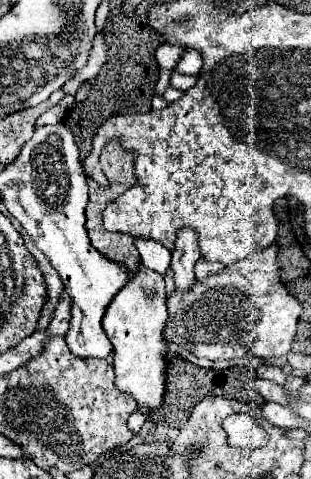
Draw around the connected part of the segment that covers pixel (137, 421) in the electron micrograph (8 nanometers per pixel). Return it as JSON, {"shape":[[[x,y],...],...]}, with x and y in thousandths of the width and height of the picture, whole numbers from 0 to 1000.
{"shape":[[[434,854],[434,858],[428,858],[421,866],[415,866],[415,891],[421,891],[421,900],[434,900],[434,904],[447,904],[466,879],[473,879],[473,871],[466,871],[466,862],[460,862],[453,854]]]}

